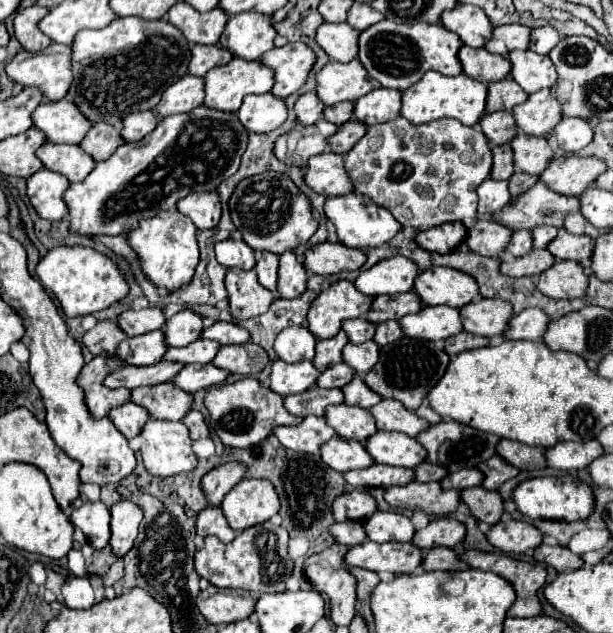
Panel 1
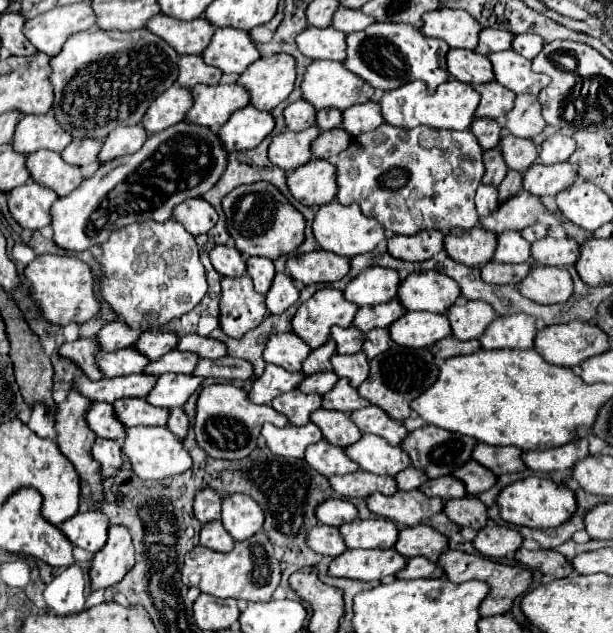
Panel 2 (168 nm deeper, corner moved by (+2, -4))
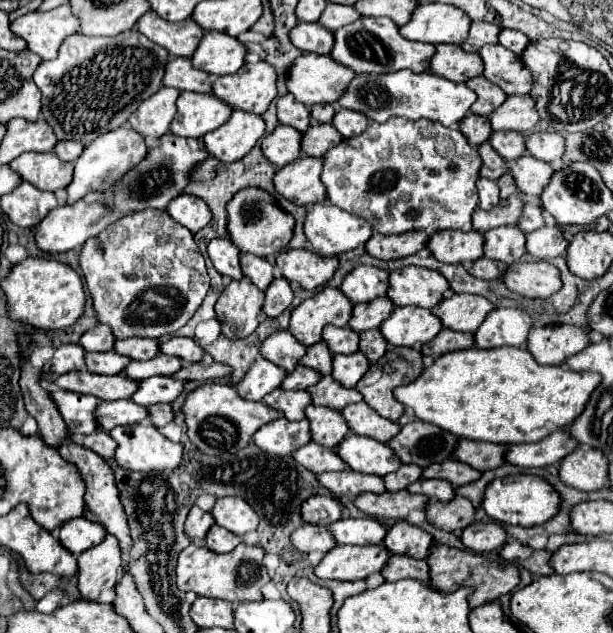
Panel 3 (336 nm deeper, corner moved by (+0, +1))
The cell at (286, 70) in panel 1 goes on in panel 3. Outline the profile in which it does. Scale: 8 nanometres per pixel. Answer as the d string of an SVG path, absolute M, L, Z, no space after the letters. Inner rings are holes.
M266 61L244 65L234 75L222 75L212 85L214 97L254 115L262 115L276 97L276 71Z

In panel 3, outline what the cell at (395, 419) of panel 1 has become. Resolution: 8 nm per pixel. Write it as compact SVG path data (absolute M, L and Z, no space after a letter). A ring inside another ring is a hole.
M364 401L354 403L354 405L346 405L342 409L342 415L344 415L344 419L346 419L352 433L372 437L372 439L376 439L380 443L388 443L400 431L400 427L396 423L380 417Z

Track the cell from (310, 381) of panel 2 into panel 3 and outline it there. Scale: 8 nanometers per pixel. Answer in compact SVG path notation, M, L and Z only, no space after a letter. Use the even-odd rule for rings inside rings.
M298 365L292 373L286 375L286 379L282 381L280 389L306 389L310 385L316 385L316 381L320 379L320 373L316 373L314 369L310 367L304 367L304 365Z

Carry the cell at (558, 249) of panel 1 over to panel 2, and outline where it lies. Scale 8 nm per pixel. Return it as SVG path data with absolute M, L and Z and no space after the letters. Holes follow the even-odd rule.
M546 236L544 240L538 240L532 244L534 262L544 264L544 266L576 264L578 256L580 256L580 244L572 238L556 240L552 236Z

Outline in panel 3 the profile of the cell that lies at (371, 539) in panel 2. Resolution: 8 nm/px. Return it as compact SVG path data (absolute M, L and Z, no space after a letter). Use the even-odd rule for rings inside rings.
M370 517L338 519L328 529L338 545L378 545L372 541L382 543L382 539L386 535L386 527Z

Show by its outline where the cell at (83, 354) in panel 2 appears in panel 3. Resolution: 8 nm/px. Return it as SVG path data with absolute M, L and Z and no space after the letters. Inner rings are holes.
M60 345L54 351L50 375L62 375L84 369L84 351L80 345Z

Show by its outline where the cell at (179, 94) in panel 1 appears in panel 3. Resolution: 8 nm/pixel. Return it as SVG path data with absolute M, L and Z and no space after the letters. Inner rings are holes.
M162 87L150 99L142 101L142 105L128 117L128 125L140 135L162 137L170 129L170 121L174 119L178 89Z

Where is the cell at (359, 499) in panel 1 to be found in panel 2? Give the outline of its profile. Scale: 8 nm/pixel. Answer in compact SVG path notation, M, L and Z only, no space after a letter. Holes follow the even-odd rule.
M326 500L316 508L316 518L328 526L342 526L358 518L358 508L350 500Z

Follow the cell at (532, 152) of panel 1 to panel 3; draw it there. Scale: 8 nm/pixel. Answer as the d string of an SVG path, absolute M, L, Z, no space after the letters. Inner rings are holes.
M494 131L488 139L488 143L496 149L498 155L502 155L506 161L514 161L526 153L524 137L516 131Z

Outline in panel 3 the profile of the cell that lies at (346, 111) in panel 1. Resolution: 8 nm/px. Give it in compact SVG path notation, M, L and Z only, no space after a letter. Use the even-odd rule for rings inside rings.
M320 103L320 105L310 107L310 117L314 121L318 121L318 123L330 123L334 113L336 113L336 109L332 105L328 105L328 103Z

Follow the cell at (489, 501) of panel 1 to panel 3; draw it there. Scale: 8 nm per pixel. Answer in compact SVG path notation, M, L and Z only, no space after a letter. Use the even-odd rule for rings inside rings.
M456 495L448 503L428 501L426 517L428 517L428 523L432 523L442 531L458 531L474 523L474 507L466 497Z

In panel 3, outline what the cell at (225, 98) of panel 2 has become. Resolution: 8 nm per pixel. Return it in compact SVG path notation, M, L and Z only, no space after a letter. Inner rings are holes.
M180 93L176 107L178 107L178 111L174 115L174 121L170 123L170 133L178 135L178 137L194 137L194 139L202 139L212 129L218 129L224 121L228 121L228 117L232 113L230 107L226 107L222 101L218 101L216 97L210 97L206 93Z

